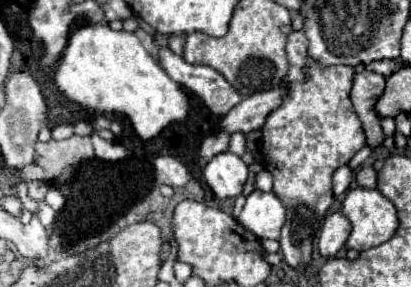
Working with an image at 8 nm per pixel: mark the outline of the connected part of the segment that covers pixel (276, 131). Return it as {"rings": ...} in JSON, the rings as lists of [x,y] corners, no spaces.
{"rings":[[[292,31],[288,35],[288,61],[290,61],[290,71],[284,83],[290,87],[286,99],[282,105],[272,111],[262,127],[262,147],[260,151],[264,153],[266,167],[274,173],[274,193],[282,199],[286,205],[286,225],[282,227],[282,237],[280,237],[280,251],[284,255],[284,261],[290,267],[308,267],[312,263],[312,235],[316,235],[318,227],[322,225],[322,219],[332,205],[332,173],[346,165],[364,145],[366,137],[362,131],[362,123],[352,107],[350,101],[350,87],[352,87],[352,77],[354,69],[346,67],[346,71],[322,71],[320,63],[310,63],[308,61],[308,39],[304,31]]]}

